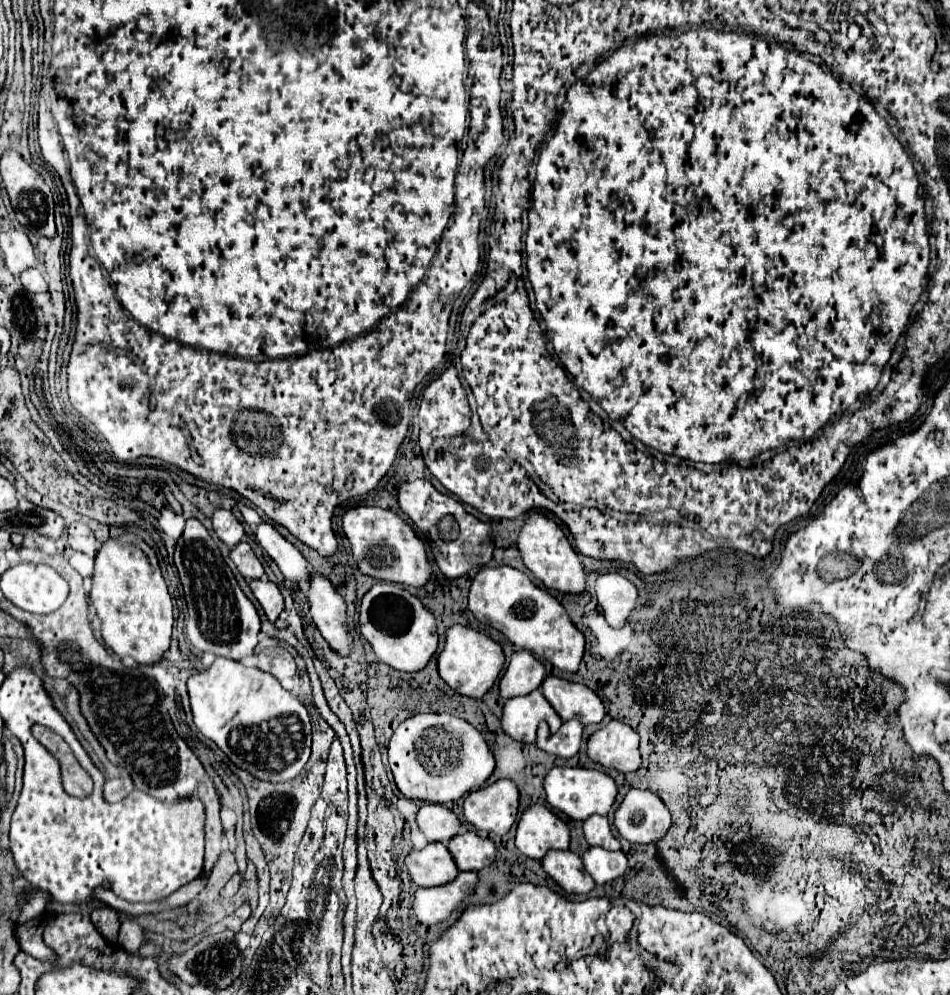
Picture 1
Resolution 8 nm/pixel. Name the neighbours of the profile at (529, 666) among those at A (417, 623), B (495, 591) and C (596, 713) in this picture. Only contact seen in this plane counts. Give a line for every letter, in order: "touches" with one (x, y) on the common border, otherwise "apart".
A: apart
B: touches (535, 655)
C: touches (543, 679)

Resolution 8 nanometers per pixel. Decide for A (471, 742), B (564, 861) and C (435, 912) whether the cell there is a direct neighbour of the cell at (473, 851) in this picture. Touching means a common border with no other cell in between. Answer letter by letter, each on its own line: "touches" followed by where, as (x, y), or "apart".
A: apart
B: apart
C: touches (468, 870)

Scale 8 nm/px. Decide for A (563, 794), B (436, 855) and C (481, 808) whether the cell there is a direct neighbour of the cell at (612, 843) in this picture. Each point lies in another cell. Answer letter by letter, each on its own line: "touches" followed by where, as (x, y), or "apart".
A: touches (594, 814)
B: apart
C: apart

